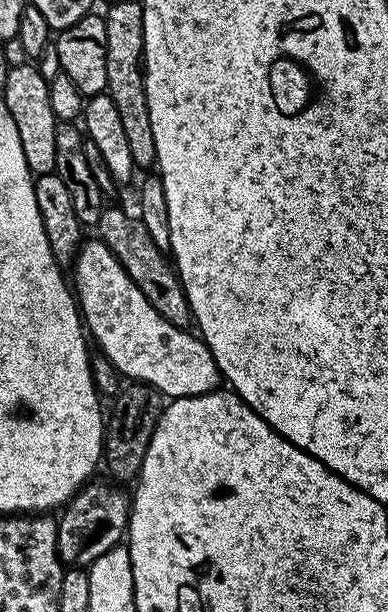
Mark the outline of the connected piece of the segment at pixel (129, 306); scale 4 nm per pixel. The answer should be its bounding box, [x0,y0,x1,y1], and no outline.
[72,236,219,400]

